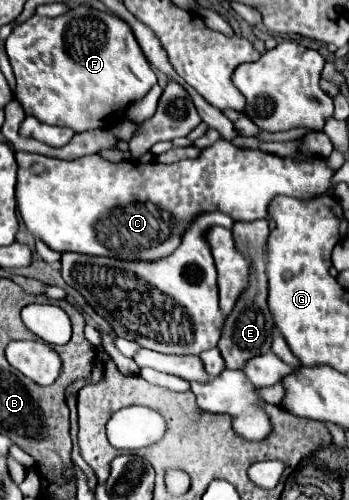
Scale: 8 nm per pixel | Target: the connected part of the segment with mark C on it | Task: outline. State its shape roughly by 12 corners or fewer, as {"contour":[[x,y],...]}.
{"contour":[[227,140],[175,164],[17,152],[51,250],[157,260],[207,210],[323,194],[323,158]]}

